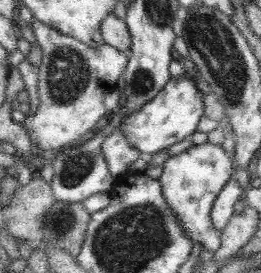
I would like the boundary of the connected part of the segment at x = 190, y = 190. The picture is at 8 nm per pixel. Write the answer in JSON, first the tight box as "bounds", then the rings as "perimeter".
{"bounds":[158,142,235,253],"perimeter":[[[210,142],[194,144],[183,153],[170,157],[163,164],[164,172],[158,180],[165,203],[176,215],[182,232],[189,241],[203,251],[214,253],[221,245],[221,231],[212,224],[211,212],[220,191],[235,177],[235,162],[222,146]]]}

